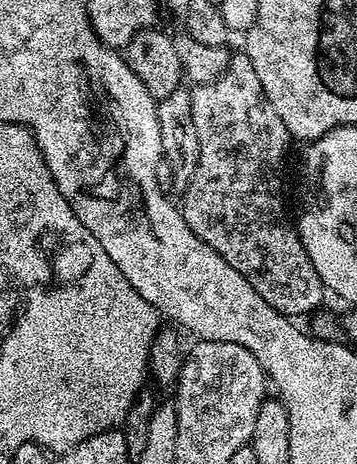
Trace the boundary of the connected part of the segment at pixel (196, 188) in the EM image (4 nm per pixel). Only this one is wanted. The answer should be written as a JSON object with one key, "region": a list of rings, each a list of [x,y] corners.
{"region":[[[235,53],[230,59],[229,66],[215,82],[203,82],[195,85],[190,90],[190,94],[192,124],[196,126],[199,141],[199,163],[196,164],[195,174],[191,176],[184,191],[186,203],[181,203],[180,206],[182,218],[188,224],[190,231],[200,240],[204,240],[204,244],[208,248],[212,248],[221,261],[232,264],[232,268],[236,268],[236,272],[240,272],[240,276],[244,276],[244,280],[248,280],[248,284],[252,284],[252,288],[256,288],[259,296],[276,312],[280,312],[283,316],[295,316],[294,314],[306,314],[309,310],[315,309],[314,311],[317,311],[319,309],[317,306],[322,302],[322,294],[324,295],[322,280],[316,272],[312,260],[306,255],[306,249],[298,236],[297,229],[292,225],[291,219],[290,222],[286,219],[286,206],[282,203],[282,170],[278,165],[285,160],[286,149],[292,145],[292,139],[284,120],[280,120],[280,116],[276,116],[276,108],[272,108],[272,104],[260,84],[260,76],[256,76],[256,68],[252,68],[250,59],[246,57],[245,53]]]}

